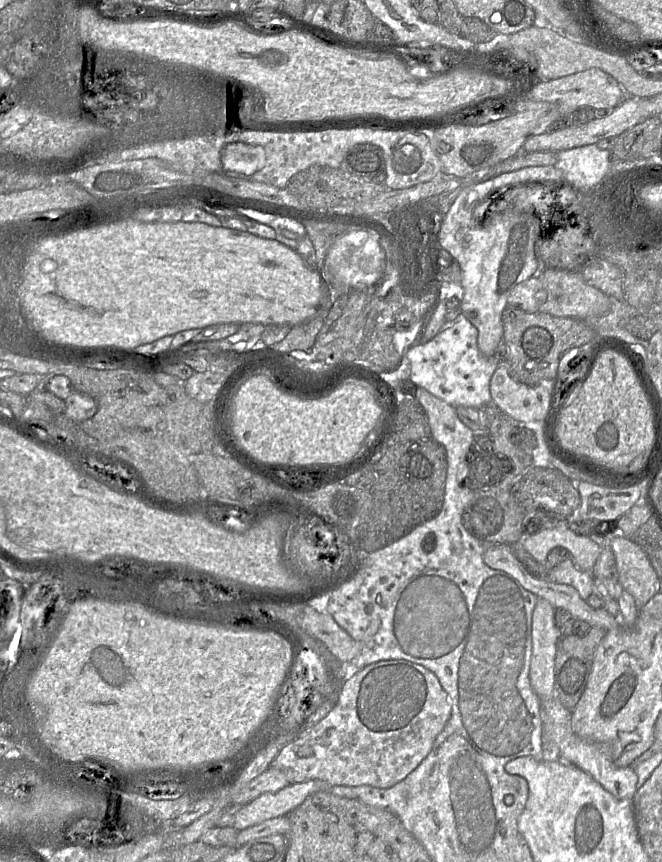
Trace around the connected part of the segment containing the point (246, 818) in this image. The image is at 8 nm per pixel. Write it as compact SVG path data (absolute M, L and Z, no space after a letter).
M307 780L290 783L276 792L263 793L237 812L232 827L241 831L268 819L287 816L308 796L330 790L330 787L325 781Z

